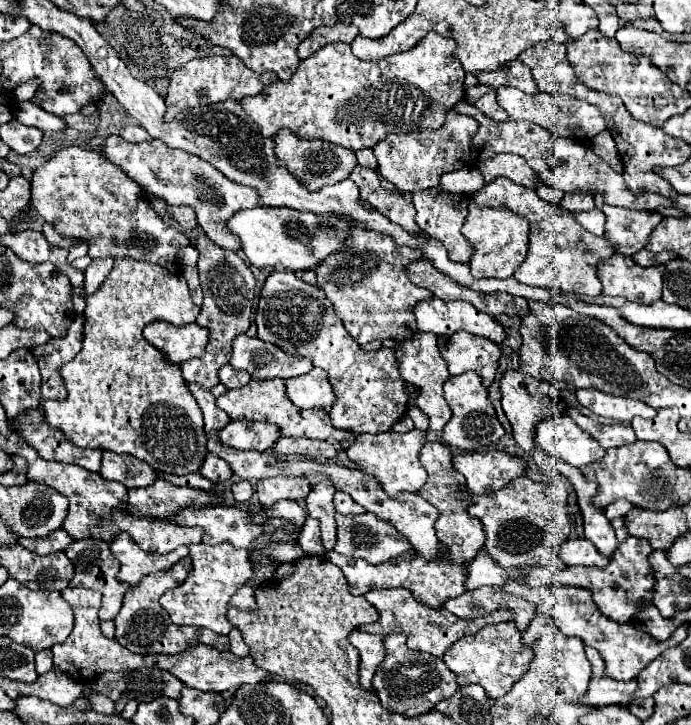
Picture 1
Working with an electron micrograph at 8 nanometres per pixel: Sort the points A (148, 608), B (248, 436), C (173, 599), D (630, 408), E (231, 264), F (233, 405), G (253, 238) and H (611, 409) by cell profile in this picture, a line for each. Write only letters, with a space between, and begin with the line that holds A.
A
B
C
D H
E
F
G

